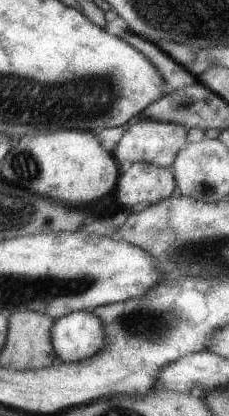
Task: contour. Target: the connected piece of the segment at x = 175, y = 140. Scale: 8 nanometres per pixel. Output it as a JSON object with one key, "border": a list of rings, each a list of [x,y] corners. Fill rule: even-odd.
{"border":[[[138,116],[128,129],[126,129],[116,143],[113,157],[119,166],[119,172],[128,170],[133,162],[145,162],[158,168],[170,169],[176,153],[187,145],[188,130],[181,125],[154,121]]]}

